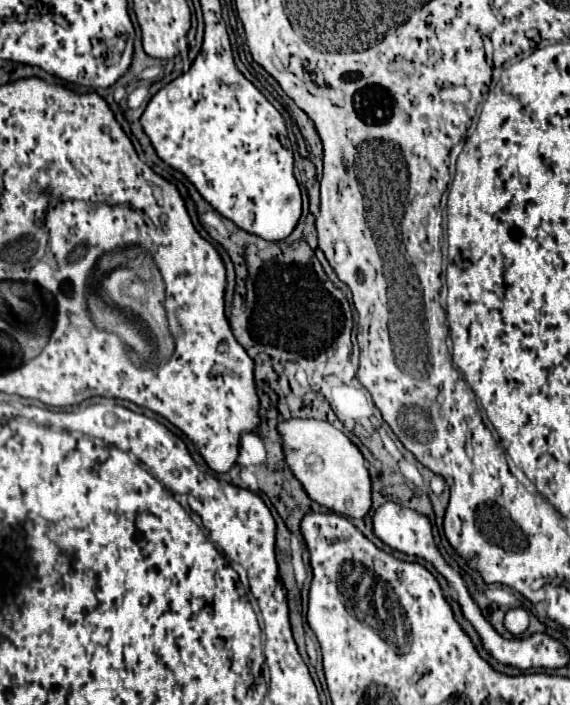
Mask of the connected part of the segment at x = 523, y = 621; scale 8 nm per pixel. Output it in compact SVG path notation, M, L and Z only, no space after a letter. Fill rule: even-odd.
M510 609L504 617L504 627L514 637L522 635L528 629L528 613L524 609Z

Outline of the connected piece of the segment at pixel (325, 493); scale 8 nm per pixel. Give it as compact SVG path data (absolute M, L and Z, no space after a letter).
M288 419L280 421L276 429L282 437L284 461L312 501L354 519L362 519L370 511L372 483L366 461L342 431L332 427L328 421L318 419Z

